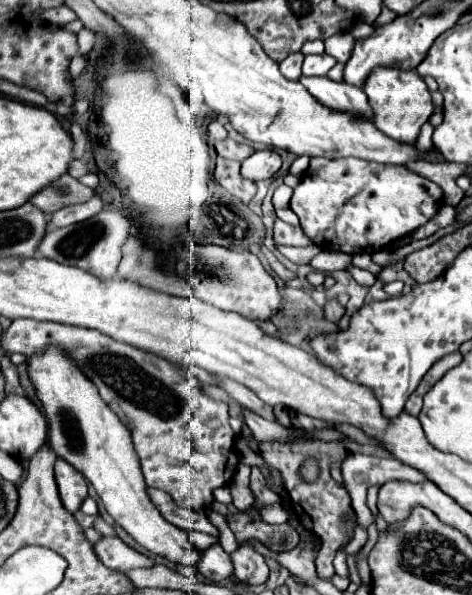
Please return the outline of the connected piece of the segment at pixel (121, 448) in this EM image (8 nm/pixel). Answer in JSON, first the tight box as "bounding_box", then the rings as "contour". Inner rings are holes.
{"bounding_box":[28,346,200,566],"contour":[[[50,346],[42,356],[28,358],[28,374],[50,420],[50,444],[54,452],[92,482],[108,514],[146,550],[184,566],[196,566],[200,552],[190,544],[188,532],[168,524],[156,512],[152,500],[148,500],[148,488],[128,428],[100,400],[96,386],[88,378],[84,380],[84,374],[70,356],[58,346]]]}

